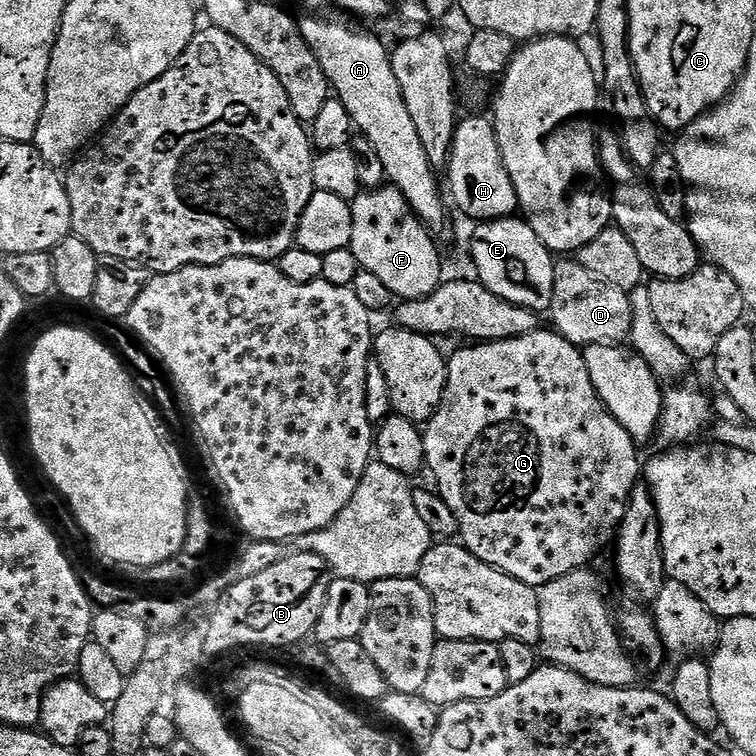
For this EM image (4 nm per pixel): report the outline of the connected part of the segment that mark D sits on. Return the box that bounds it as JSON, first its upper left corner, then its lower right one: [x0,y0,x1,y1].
[551,259,631,346]

